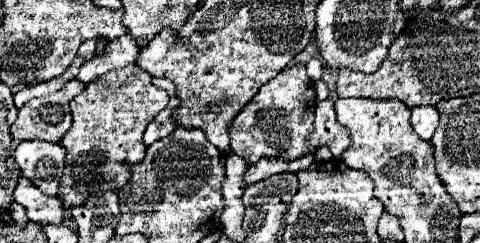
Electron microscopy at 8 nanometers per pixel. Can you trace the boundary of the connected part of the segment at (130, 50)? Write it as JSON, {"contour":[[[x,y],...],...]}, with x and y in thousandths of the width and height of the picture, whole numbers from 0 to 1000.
{"contour":[[[260,136],[260,144],[244,152],[240,169],[227,169],[215,226],[202,226],[190,251],[181,251],[165,284],[160,325],[173,342],[185,342],[235,284],[256,284],[260,267],[277,267],[285,251],[285,218],[290,218],[290,202],[277,177],[277,152],[269,136]]]}

